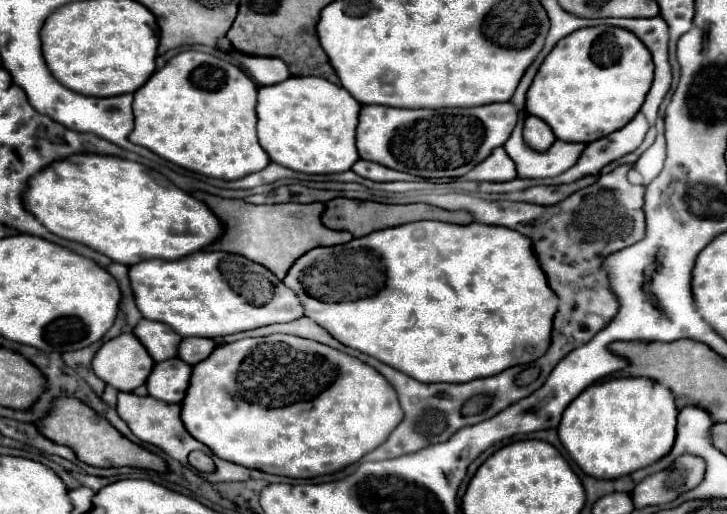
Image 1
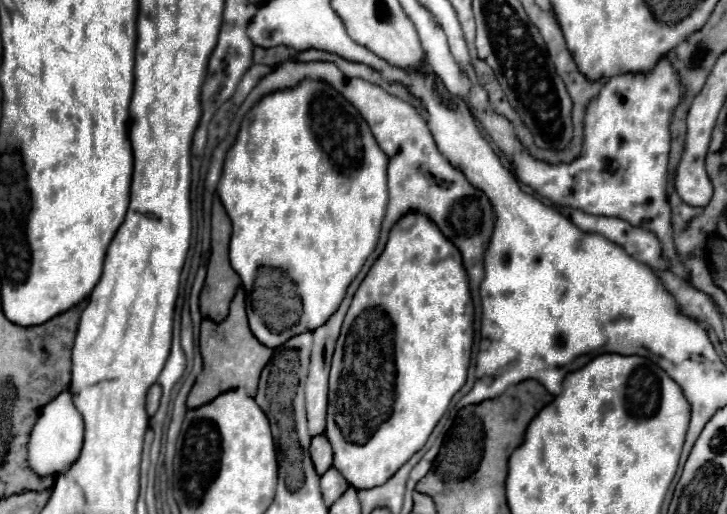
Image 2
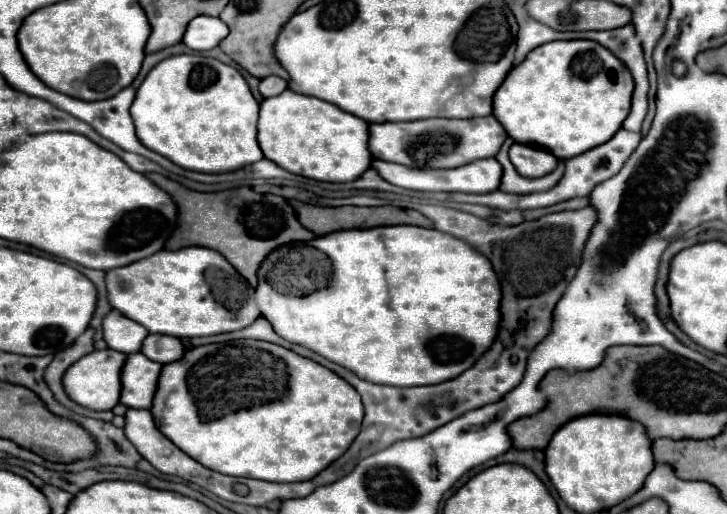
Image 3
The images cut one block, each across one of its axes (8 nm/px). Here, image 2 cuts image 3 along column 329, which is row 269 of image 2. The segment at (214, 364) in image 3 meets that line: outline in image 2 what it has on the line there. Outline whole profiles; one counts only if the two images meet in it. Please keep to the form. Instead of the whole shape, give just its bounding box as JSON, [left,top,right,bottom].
[326,212,474,488]

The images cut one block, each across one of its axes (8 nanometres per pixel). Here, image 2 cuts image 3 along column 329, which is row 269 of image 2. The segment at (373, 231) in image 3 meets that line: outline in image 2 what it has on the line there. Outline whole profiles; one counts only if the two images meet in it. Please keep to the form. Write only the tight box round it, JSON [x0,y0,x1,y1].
[218,80,388,348]

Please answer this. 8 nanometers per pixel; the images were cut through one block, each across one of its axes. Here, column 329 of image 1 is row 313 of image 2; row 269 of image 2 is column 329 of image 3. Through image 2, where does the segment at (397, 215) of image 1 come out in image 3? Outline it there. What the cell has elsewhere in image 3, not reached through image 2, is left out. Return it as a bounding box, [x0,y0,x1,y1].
[288,200,432,236]

